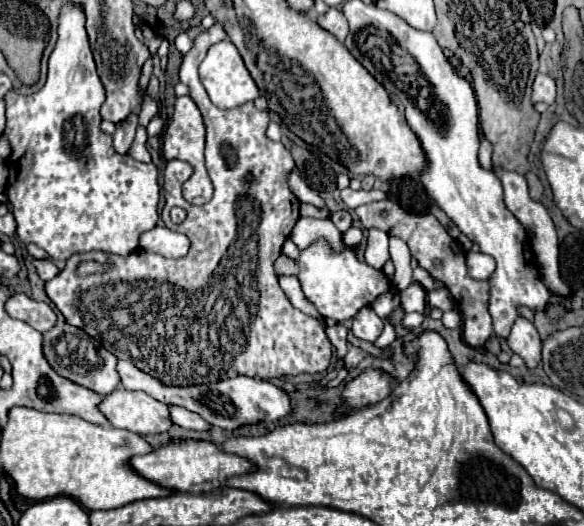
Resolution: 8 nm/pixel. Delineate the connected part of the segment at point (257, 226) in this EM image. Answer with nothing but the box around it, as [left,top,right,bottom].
[45,23,333,387]

